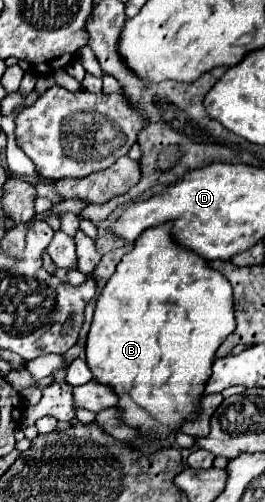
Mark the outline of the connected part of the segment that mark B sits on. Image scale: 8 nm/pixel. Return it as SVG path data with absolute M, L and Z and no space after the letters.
M166 222L142 232L104 286L88 332L86 362L94 380L110 384L120 396L118 408L132 428L142 430L142 436L164 438L170 432L176 432L184 420L194 418L202 386L206 384L206 378L210 378L214 354L234 328L236 316L230 282L218 274L218 270L212 270L206 258L194 250L182 248L172 238L172 222Z

